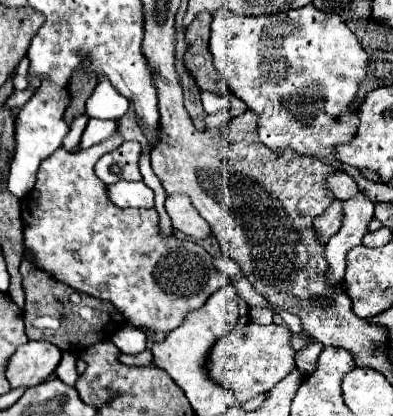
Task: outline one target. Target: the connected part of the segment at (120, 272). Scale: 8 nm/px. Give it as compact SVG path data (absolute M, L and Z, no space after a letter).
M115 133L111 139L79 153L59 147L41 163L35 187L21 199L25 253L31 255L35 263L41 269L47 269L55 279L79 289L81 293L111 301L131 325L167 333L183 321L187 311L199 309L215 291L225 287L227 277L213 265L213 257L195 241L159 235L159 217L155 209L121 209L111 203L107 197L107 187L99 181L99 177L95 177L93 167L101 155L119 147L121 141L121 133Z

